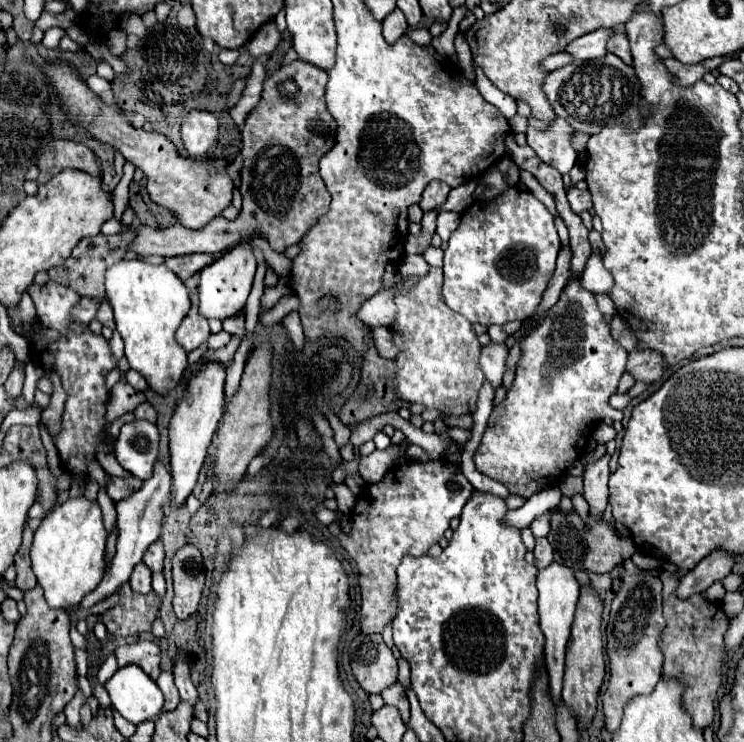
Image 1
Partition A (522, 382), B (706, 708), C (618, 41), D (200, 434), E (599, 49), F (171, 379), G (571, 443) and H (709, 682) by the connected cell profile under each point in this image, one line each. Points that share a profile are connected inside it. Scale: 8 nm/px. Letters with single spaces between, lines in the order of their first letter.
A G
B H
C
D
E
F

